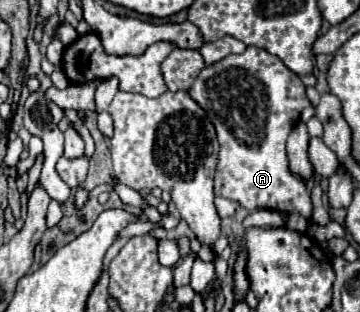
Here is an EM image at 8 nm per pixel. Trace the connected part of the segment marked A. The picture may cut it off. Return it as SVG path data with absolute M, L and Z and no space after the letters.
M246 47L246 51L240 55L230 55L222 61L216 61L214 65L206 65L196 77L194 85L188 89L188 93L210 117L220 143L218 165L214 173L214 195L238 201L248 211L266 207L278 213L298 213L308 219L312 215L310 193L304 181L296 179L290 173L286 159L286 139L292 127L300 121L302 109L310 105L300 77L268 51Z

